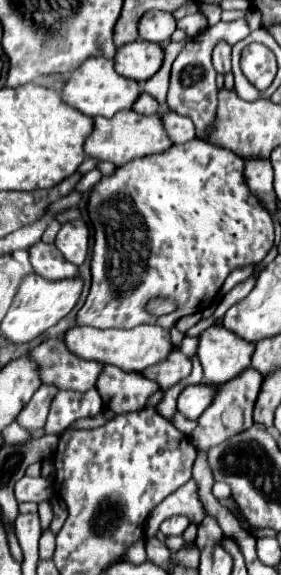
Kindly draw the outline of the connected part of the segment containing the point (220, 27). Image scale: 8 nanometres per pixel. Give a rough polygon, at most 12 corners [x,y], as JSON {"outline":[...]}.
{"outline":[[218,22],[192,38],[170,72],[168,108],[208,140],[216,122],[212,48],[250,34]]}

